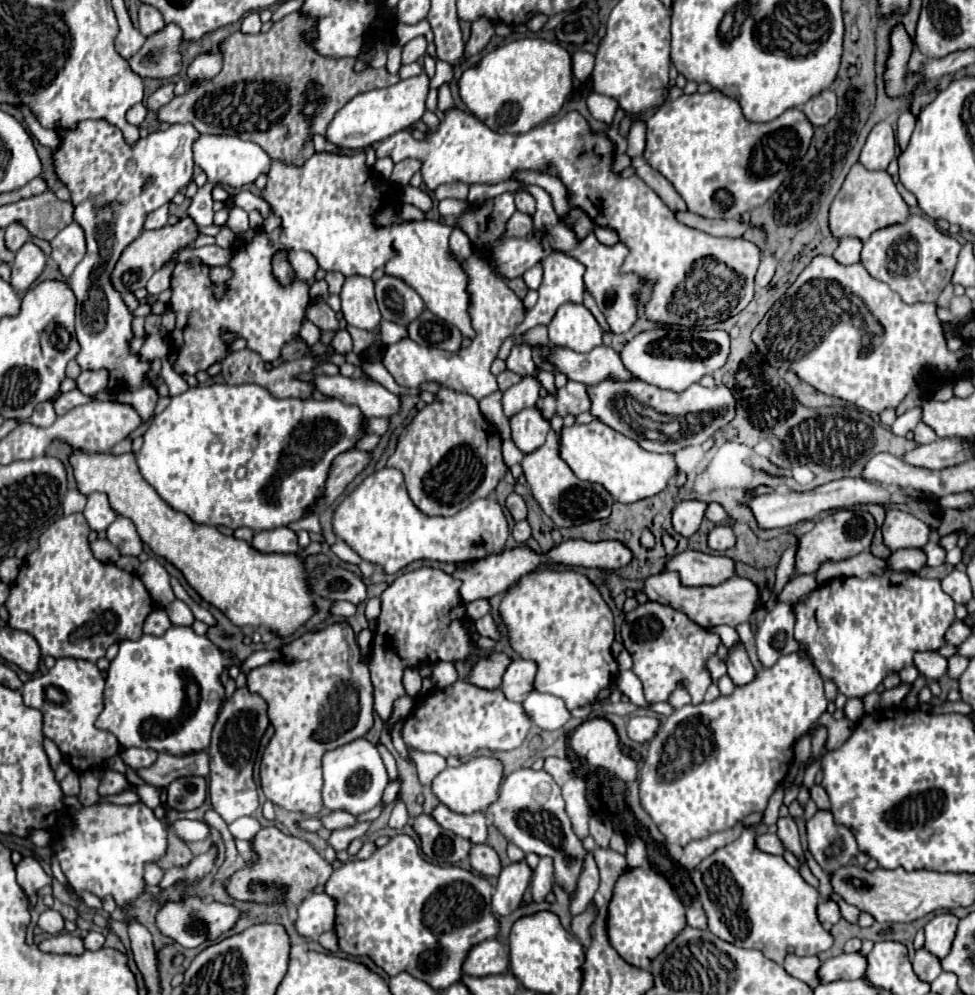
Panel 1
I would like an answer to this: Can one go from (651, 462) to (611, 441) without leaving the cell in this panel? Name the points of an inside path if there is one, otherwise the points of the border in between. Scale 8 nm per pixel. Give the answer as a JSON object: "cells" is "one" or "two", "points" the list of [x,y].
{"cells":"one","points":[[620,465]]}

